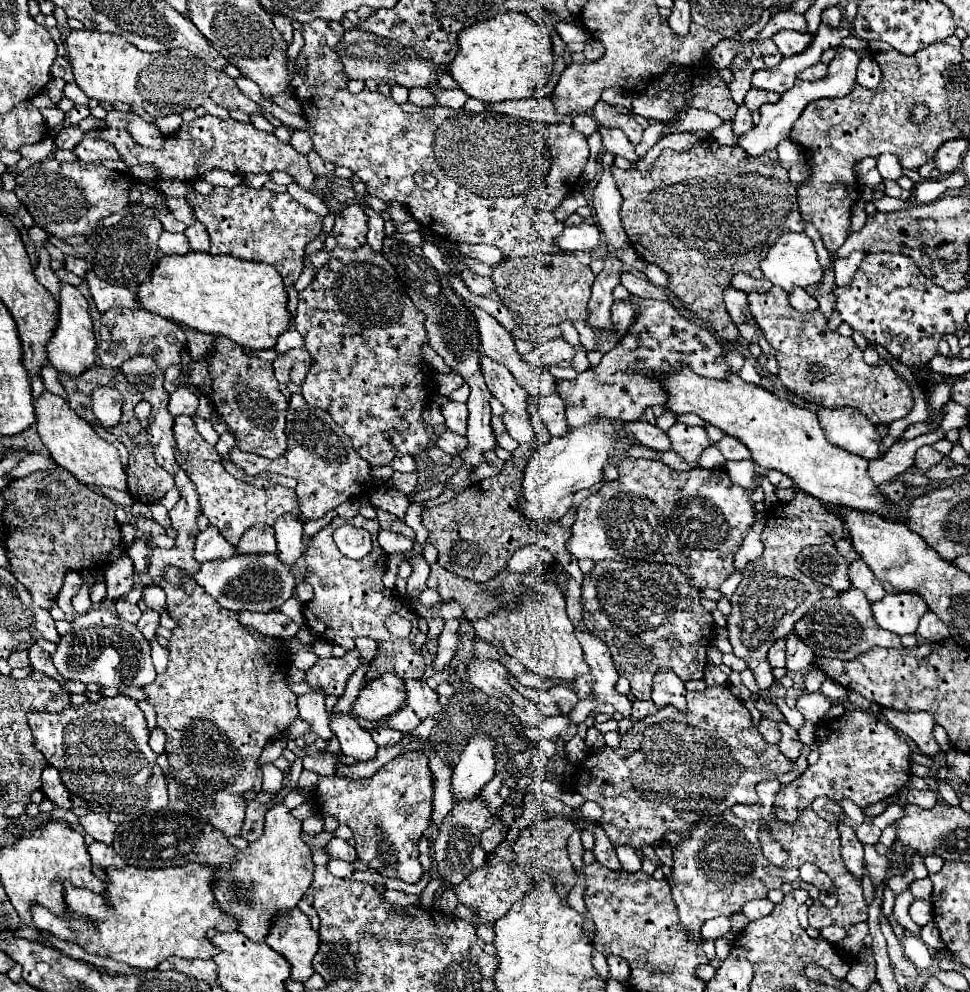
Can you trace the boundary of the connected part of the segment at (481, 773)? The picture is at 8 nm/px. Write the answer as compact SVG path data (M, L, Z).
M475 731L453 769L453 797L471 799L495 775L495 739L485 731Z

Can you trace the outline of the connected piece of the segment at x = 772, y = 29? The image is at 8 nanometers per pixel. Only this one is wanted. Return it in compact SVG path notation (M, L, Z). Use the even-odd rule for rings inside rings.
M779 11L771 17L771 21L767 23L767 27L753 39L753 43L763 41L763 39L771 39L775 33L789 29L789 31L799 31L805 33L807 31L807 19L803 13L793 13L793 11Z

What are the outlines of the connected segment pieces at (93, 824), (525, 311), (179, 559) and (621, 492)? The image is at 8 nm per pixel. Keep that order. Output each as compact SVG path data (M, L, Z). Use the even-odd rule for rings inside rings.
M89 811L87 815L79 817L79 823L81 823L81 827L83 827L95 841L101 841L101 843L105 843L105 845L111 845L111 843L113 843L113 833L115 833L117 825L111 823L107 815L99 815L99 813Z
M561 251L559 255L535 255L523 259L503 259L495 265L491 279L497 285L497 293L505 297L505 305L517 311L523 319L523 327L513 331L513 337L541 343L537 331L547 325L555 325L561 321L587 319L587 303L591 297L591 285L595 275L589 265L579 263L569 251Z
M133 359L123 363L121 371L127 375L127 381L135 385L141 393L143 399L153 405L153 411L149 415L149 441L155 449L155 459L157 463L167 469L169 473L175 475L175 487L181 493L179 503L169 511L171 525L177 531L175 535L175 547L171 549L151 549L149 555L149 565L147 571L153 577L153 583L159 585L167 593L167 613L171 619L177 623L177 627L171 631L169 639L169 667L163 675L159 675L151 685L141 687L147 693L147 701L155 707L157 713L157 727L165 731L167 735L167 745L165 745L165 755L167 763L171 767L169 781L177 781L179 785L187 787L191 793L185 795L185 801L195 807L201 817L207 819L207 823L215 829L221 831L227 837L239 837L241 835L241 825L245 819L245 809L247 809L247 799L245 793L259 793L261 791L261 781L263 773L259 767L259 755L265 747L265 743L273 741L277 735L283 735L287 727L299 717L297 713L297 693L291 691L287 671L291 667L291 657L285 651L285 647L277 645L277 637L263 635L255 637L245 625L239 623L239 613L223 609L211 595L205 593L203 587L195 583L195 571L199 571L201 563L193 557L195 551L195 539L199 535L197 527L197 515L199 515L199 493L195 489L195 483L191 483L187 471L179 465L177 461L177 443L173 437L173 421L175 417L169 413L167 403L169 395L163 389L163 373L151 363L151 359ZM167 567L177 567L183 575L183 583L169 583L163 577L163 569ZM193 793L201 793L211 805L201 805Z
M625 457L617 463L619 479L601 487L599 493L587 497L579 509L571 527L571 539L567 551L577 559L637 559L637 561L667 561L679 565L689 575L691 585L697 589L719 589L719 585L733 573L733 555L737 553L745 533L755 521L755 509L749 503L749 491L729 481L723 467L699 469L693 467L687 473L679 473L669 465L655 459Z

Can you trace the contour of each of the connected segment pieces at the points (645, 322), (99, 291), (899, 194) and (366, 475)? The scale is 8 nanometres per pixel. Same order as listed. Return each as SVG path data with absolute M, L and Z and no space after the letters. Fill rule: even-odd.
M631 295L629 301L635 307L637 315L619 345L607 351L597 367L579 373L573 381L557 381L557 393L565 401L569 427L585 423L587 419L591 419L591 415L639 421L645 407L665 405L669 401L669 395L663 389L661 379L651 371L677 373L683 367L689 367L693 373L711 379L727 379L733 373L725 359L721 341L709 327L685 319L681 311L671 303L643 299L637 295Z
M87 271L85 281L89 285L89 291L93 295L93 301L99 309L99 313L105 313L111 307L129 307L129 309L139 307L139 301L137 301L133 291L125 291L123 287L115 287L115 285L109 285L109 283L101 281L95 275L95 271Z
M883 181L885 183L885 195L895 197L895 199L909 199L913 195L913 191L905 191L899 187L897 181Z
M293 393L287 407L287 451L277 459L259 457L255 453L241 451L239 447L233 447L229 451L231 461L241 467L249 475L259 475L261 471L277 473L285 477L295 477L297 487L295 493L299 495L299 507L303 509L303 515L309 519L323 517L333 507L345 503L345 501L357 501L373 495L379 487L385 483L373 483L375 477L371 475L371 465L361 459L351 439L345 435L345 431L331 419L331 415L319 407L309 405L301 393Z

